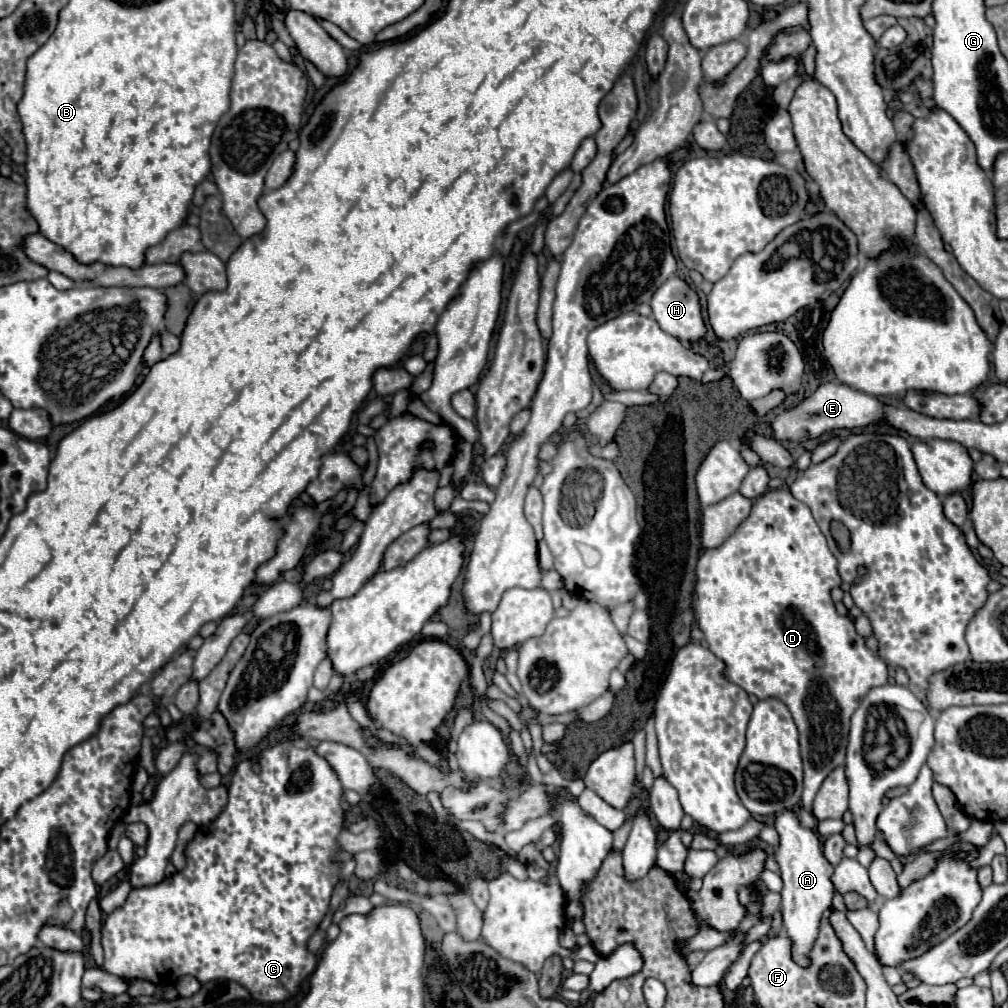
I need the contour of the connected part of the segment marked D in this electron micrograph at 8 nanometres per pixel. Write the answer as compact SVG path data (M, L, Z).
M770 489L764 495L760 495L754 505L750 515L738 525L738 529L734 531L734 535L730 535L730 539L726 539L720 547L716 549L704 549L698 565L696 565L696 587L694 587L694 611L696 611L696 619L698 619L698 627L704 633L704 639L708 643L708 649L724 661L726 669L724 669L724 677L730 683L736 683L738 687L742 687L744 691L748 691L750 695L756 695L758 699L766 699L766 697L776 697L782 703L786 703L786 707L790 709L794 723L798 725L798 733L800 733L800 749L802 749L802 761L804 761L804 793L802 793L802 809L804 809L804 817L802 817L802 825L806 827L814 827L814 821L808 821L812 817L812 801L822 785L822 781L832 773L834 767L842 765L846 759L846 743L848 743L848 727L850 727L850 717L856 711L860 699L872 689L872 687L880 687L888 683L888 669L884 659L870 651L864 645L864 637L860 637L856 633L854 621L848 615L842 616L836 613L834 601L830 591L839 587L842 583L840 575L838 575L838 561L834 559L832 551L828 549L826 537L822 535L820 527L816 525L810 507L806 507L804 503L800 503L798 499L794 499L790 495L788 489Z

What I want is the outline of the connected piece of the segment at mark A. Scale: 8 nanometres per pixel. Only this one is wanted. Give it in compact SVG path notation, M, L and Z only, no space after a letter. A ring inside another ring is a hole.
M790 809L790 811L780 811L774 815L774 829L778 831L780 845L774 853L774 859L780 865L780 875L784 881L784 887L780 891L782 895L782 917L784 917L784 927L788 931L788 937L792 939L792 953L794 961L802 967L808 965L806 953L812 949L820 919L826 907L832 905L832 895L834 895L834 885L832 885L832 873L834 867L826 861L820 849L820 839L816 831L804 829L800 825L800 817Z

